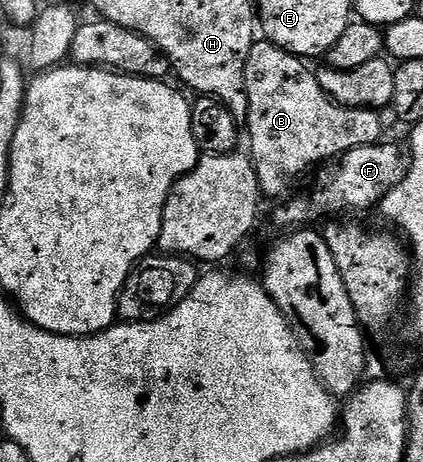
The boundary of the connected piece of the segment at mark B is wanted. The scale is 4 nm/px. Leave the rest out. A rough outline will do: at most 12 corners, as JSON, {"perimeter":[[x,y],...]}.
{"perimeter":[[247,55],[248,152],[266,198],[382,140],[302,58]]}

